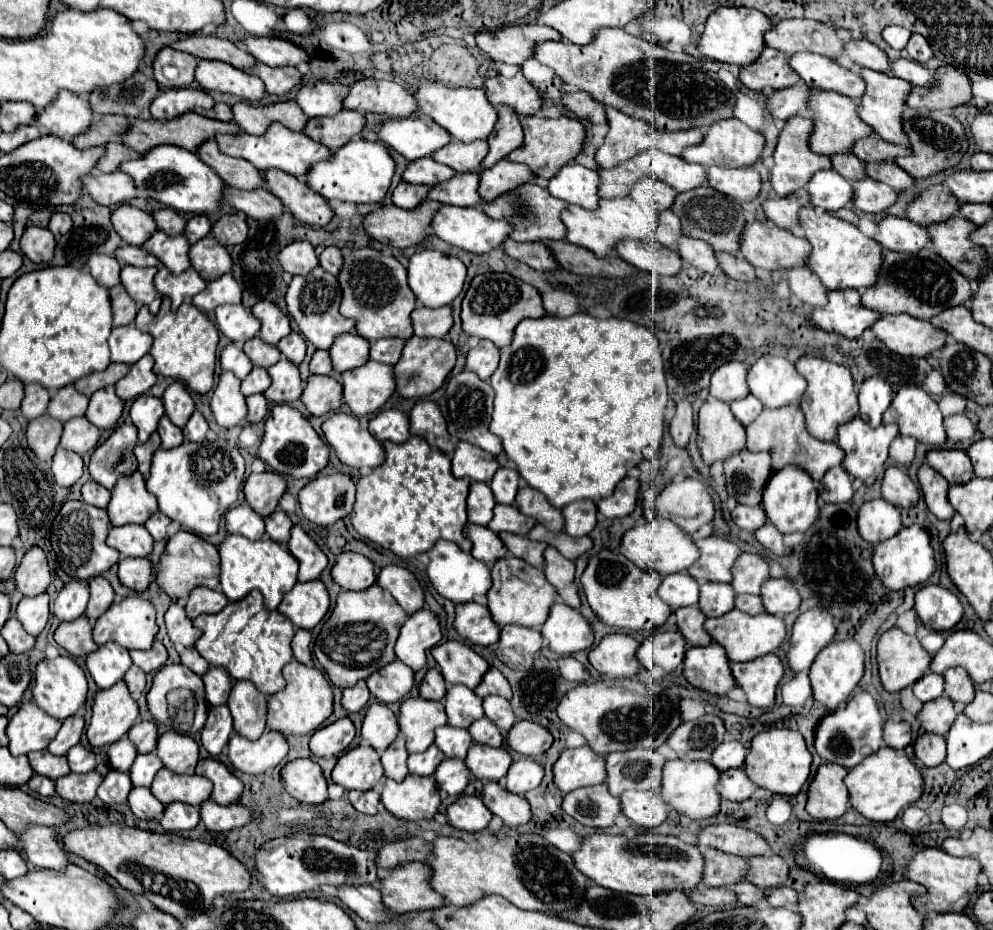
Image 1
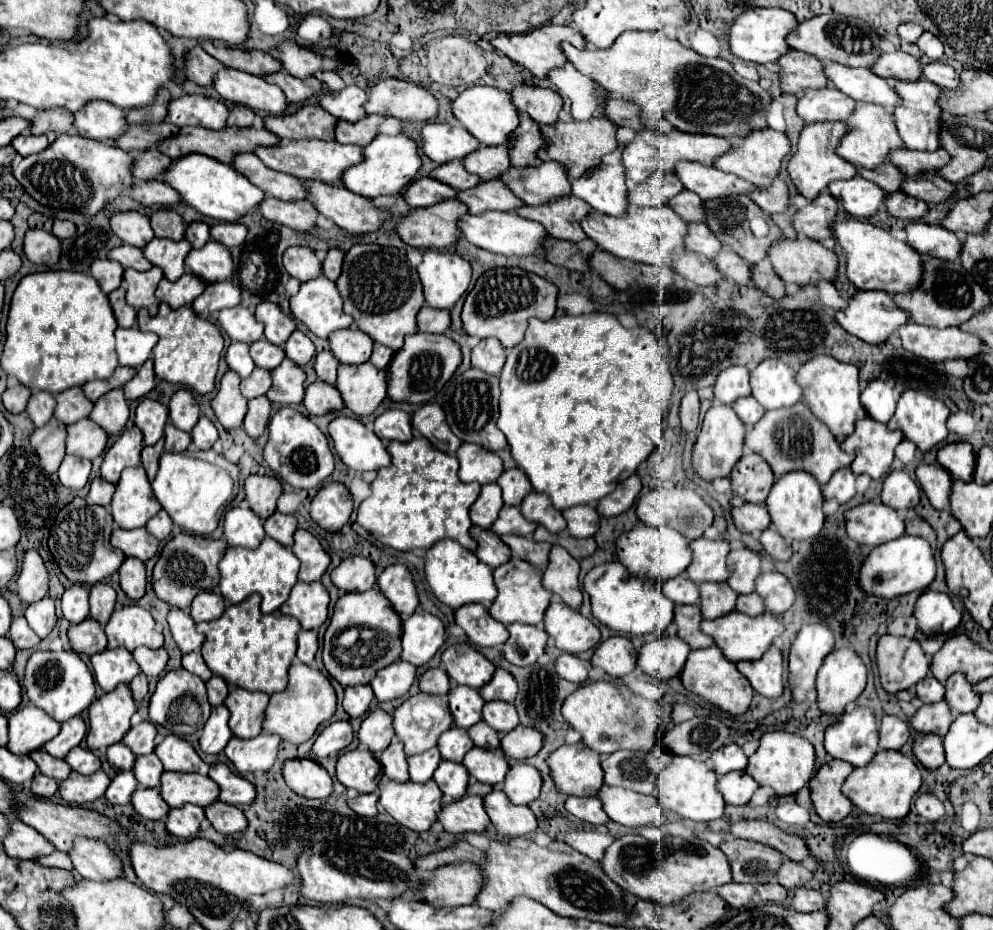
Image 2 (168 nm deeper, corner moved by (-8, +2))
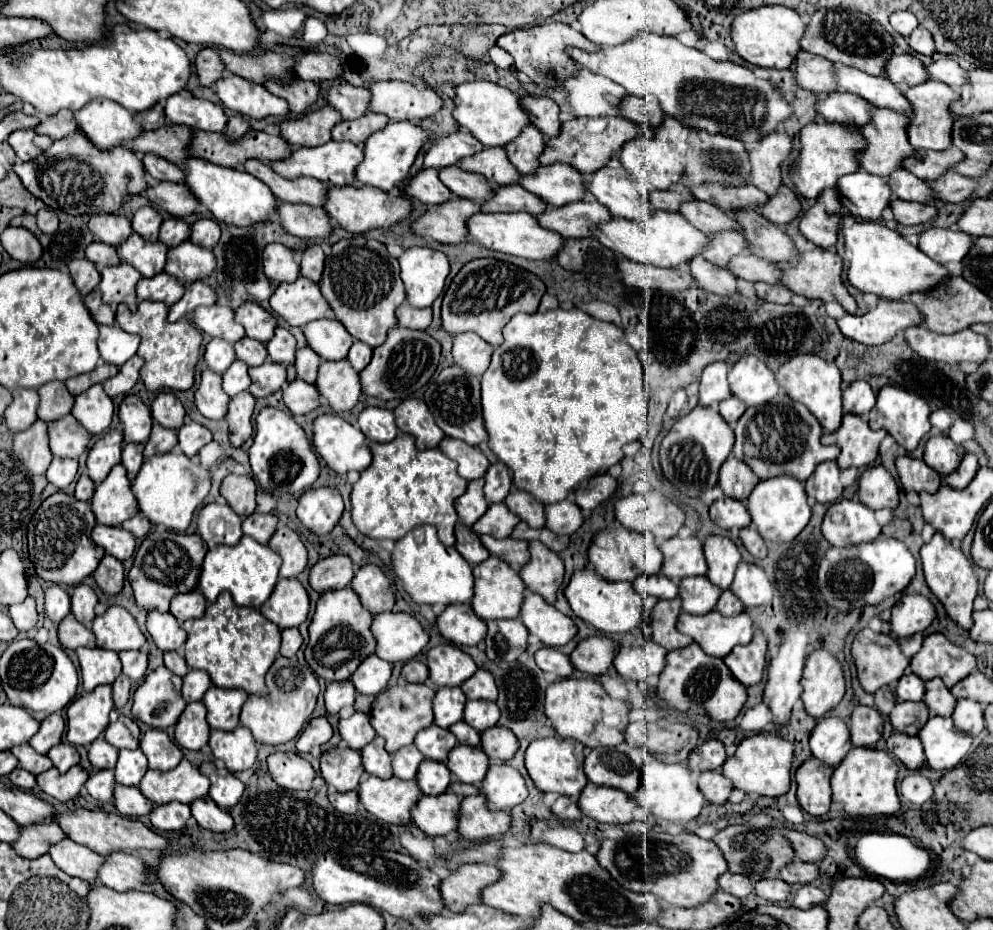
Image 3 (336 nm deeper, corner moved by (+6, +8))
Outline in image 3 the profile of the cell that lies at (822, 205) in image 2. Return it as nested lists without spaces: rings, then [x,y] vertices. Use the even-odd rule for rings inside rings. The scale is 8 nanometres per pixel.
[[[825,190],[817,202],[805,212],[801,218],[803,236],[819,248],[833,248],[837,244],[837,230],[843,218],[841,194],[833,190]]]

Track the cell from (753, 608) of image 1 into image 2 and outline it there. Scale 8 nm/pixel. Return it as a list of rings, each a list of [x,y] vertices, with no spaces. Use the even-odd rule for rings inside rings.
[[[757,592],[751,594],[741,594],[737,600],[737,610],[745,612],[749,616],[759,616],[765,612],[765,602]]]

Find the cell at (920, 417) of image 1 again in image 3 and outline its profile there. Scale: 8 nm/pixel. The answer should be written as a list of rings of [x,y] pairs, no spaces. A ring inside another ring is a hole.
[[[883,386],[879,390],[875,408],[869,413],[868,423],[872,430],[885,428],[899,446],[903,446],[907,452],[913,452],[919,446],[921,438],[931,430],[929,414],[931,414],[931,410],[929,410],[927,402],[923,398],[919,398],[917,394],[897,388],[897,386]],[[893,426],[897,426],[897,428],[893,428]]]

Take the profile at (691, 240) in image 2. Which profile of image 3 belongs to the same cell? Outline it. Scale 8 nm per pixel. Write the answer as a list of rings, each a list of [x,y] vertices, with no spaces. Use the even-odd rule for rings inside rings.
[[[725,232],[725,234],[715,234],[709,236],[709,250],[705,250],[705,258],[715,262],[721,268],[727,268],[731,258],[737,254],[745,254],[749,252],[747,248],[747,240],[737,234],[737,232]]]

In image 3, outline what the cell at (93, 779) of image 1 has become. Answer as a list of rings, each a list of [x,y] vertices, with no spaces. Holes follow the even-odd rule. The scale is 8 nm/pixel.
[[[81,766],[69,768],[67,774],[59,774],[57,768],[49,768],[47,772],[37,776],[37,784],[45,794],[53,796],[59,802],[67,802],[79,796],[79,790],[87,782],[87,778],[89,776]]]

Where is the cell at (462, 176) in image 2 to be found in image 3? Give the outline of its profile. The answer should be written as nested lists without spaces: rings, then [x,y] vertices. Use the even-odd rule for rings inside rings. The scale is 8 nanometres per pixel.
[[[451,166],[449,170],[439,170],[439,174],[441,174],[441,182],[445,182],[445,186],[459,198],[487,202],[493,196],[495,184],[491,184],[483,176],[465,172],[459,166]]]

